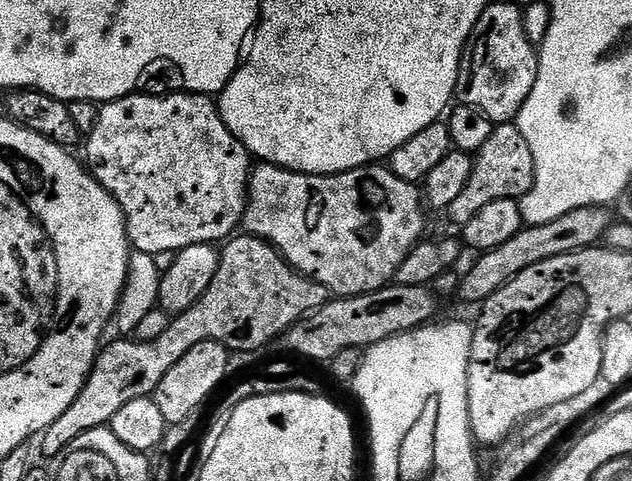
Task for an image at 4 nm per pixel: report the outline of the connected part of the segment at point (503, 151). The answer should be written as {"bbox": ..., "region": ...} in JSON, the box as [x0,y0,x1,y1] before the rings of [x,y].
{"bbox":[447,123,535,226],"region":[[[516,123],[496,125],[491,138],[487,138],[487,142],[483,142],[481,149],[473,156],[471,178],[467,178],[467,186],[455,197],[455,202],[451,202],[447,216],[451,223],[464,226],[490,202],[520,201],[529,193],[534,182],[535,158],[531,154],[531,146],[527,146],[527,138],[523,138]]]}

